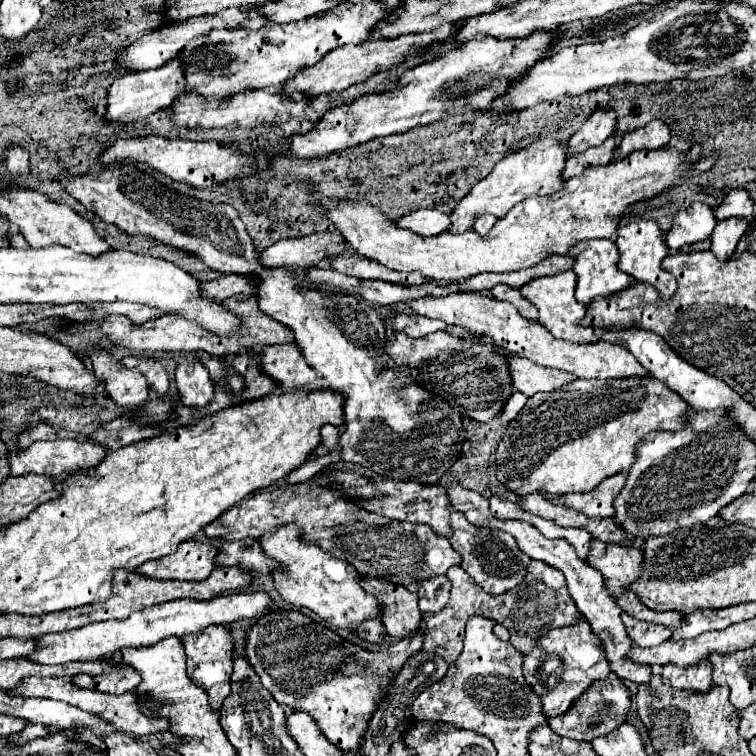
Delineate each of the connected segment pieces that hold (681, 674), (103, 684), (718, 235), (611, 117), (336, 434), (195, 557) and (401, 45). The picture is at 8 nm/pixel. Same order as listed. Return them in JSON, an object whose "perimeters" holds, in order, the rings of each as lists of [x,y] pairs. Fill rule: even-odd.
{"perimeters":[[[[705,659],[693,667],[679,669],[675,665],[665,665],[661,671],[665,685],[673,689],[689,689],[695,693],[707,693],[711,689],[711,663]]],[[[125,665],[123,669],[117,669],[113,673],[95,675],[95,677],[91,677],[91,675],[75,675],[73,683],[77,687],[87,687],[87,689],[95,689],[95,691],[101,691],[101,693],[121,695],[121,693],[137,689],[137,685],[141,683],[141,675],[133,667]]],[[[739,217],[719,221],[711,235],[711,253],[717,255],[717,259],[721,261],[729,259],[737,247],[737,241],[745,233],[745,227],[747,227],[745,219],[739,219]]],[[[595,111],[565,145],[567,155],[577,155],[581,151],[587,151],[587,147],[599,147],[605,139],[609,139],[609,135],[613,135],[613,129],[615,129],[615,113]]],[[[325,425],[325,427],[321,427],[321,447],[327,451],[327,453],[331,453],[331,451],[335,451],[335,449],[341,449],[339,447],[339,437],[341,437],[341,429],[339,427],[335,427],[335,425]]],[[[187,539],[185,543],[181,543],[181,547],[175,553],[137,567],[137,573],[161,581],[207,579],[209,573],[215,569],[215,561],[213,561],[215,555],[217,555],[217,547],[213,543]]],[[[445,23],[441,25],[435,33],[423,33],[423,35],[401,35],[397,39],[377,39],[377,41],[365,41],[359,45],[345,45],[345,47],[337,47],[335,51],[331,51],[329,55],[325,55],[325,59],[321,59],[321,63],[299,71],[299,75],[291,81],[285,83],[281,93],[289,93],[289,91],[301,91],[307,99],[315,99],[317,95],[325,95],[331,91],[343,91],[347,87],[351,87],[353,83],[365,81],[367,77],[371,77],[377,71],[385,71],[395,63],[401,63],[403,57],[409,53],[409,49],[413,47],[427,47],[431,43],[443,41],[445,37],[457,33],[457,29],[461,27],[459,23]]]]}

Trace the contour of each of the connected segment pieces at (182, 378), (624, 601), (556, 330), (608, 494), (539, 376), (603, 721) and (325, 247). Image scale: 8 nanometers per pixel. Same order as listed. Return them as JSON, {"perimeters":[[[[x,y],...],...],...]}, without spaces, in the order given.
{"perimeters":[[[[189,359],[177,365],[175,371],[177,389],[181,395],[181,403],[191,409],[205,409],[209,401],[213,401],[215,387],[209,379],[209,373],[197,359]]],[[[593,539],[591,541],[591,551],[589,551],[589,565],[595,567],[597,571],[601,571],[601,575],[605,577],[605,585],[609,589],[609,593],[615,597],[617,605],[629,613],[631,617],[635,619],[641,619],[641,621],[651,621],[651,623],[661,623],[665,627],[673,627],[677,629],[679,623],[681,623],[681,615],[677,611],[649,611],[643,603],[639,603],[639,599],[633,595],[633,591],[629,591],[629,583],[633,583],[633,579],[637,579],[637,575],[641,573],[641,563],[643,559],[643,553],[637,551],[637,549],[631,549],[627,545],[617,545],[617,543],[603,543],[603,541],[597,541]]],[[[563,271],[561,275],[555,277],[537,277],[529,281],[525,287],[521,287],[519,291],[521,295],[525,295],[525,299],[529,299],[539,309],[539,323],[543,323],[553,337],[563,341],[573,341],[573,343],[595,343],[599,341],[595,329],[581,325],[587,307],[575,301],[575,281],[577,277],[573,271]]],[[[617,473],[599,483],[593,491],[569,493],[563,497],[563,501],[565,505],[569,505],[569,509],[581,511],[581,515],[585,517],[613,517],[615,515],[613,501],[623,485],[625,485],[625,473]]],[[[505,355],[505,357],[507,357],[509,375],[511,375],[511,387],[515,391],[521,391],[527,397],[539,391],[553,391],[575,379],[575,375],[571,373],[551,369],[551,367],[541,367],[517,355]]],[[[611,675],[605,681],[593,683],[581,697],[577,697],[577,701],[571,705],[569,711],[565,711],[565,715],[553,717],[549,721],[549,727],[561,737],[569,737],[575,741],[593,741],[595,737],[609,735],[619,725],[623,725],[629,713],[629,705],[631,705],[629,689],[625,687],[625,683],[617,681],[615,675]]],[[[315,233],[301,239],[283,239],[261,251],[259,263],[269,269],[311,267],[323,257],[341,255],[345,239],[335,233]]]]}

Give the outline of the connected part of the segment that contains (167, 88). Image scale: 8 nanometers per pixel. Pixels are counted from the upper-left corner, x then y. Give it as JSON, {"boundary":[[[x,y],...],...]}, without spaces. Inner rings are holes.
{"boundary":[[[171,59],[169,63],[165,63],[163,67],[153,69],[153,71],[125,73],[109,85],[105,121],[115,123],[115,125],[123,125],[123,123],[145,119],[151,113],[157,113],[157,111],[169,107],[185,91],[187,91],[187,83],[183,77],[183,69],[179,67],[179,59]]]}

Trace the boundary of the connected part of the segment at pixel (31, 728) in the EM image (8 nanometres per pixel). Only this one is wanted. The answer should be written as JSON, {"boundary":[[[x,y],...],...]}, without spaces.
{"boundary":[[[27,723],[27,725],[25,725],[25,729],[23,729],[21,733],[17,733],[17,735],[13,735],[11,739],[15,739],[17,743],[27,743],[27,741],[31,741],[31,739],[37,739],[37,737],[45,735],[45,733],[47,733],[47,727]]]}

